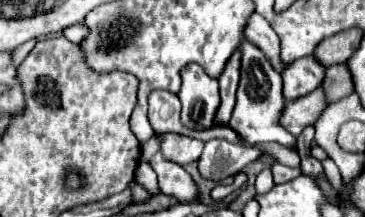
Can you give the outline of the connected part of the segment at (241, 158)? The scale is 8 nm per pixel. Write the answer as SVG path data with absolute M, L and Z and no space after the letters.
M214 138L206 142L206 148L198 160L198 170L202 178L220 182L232 174L238 174L244 166L248 166L263 154L266 152L259 146L234 146L222 138Z

